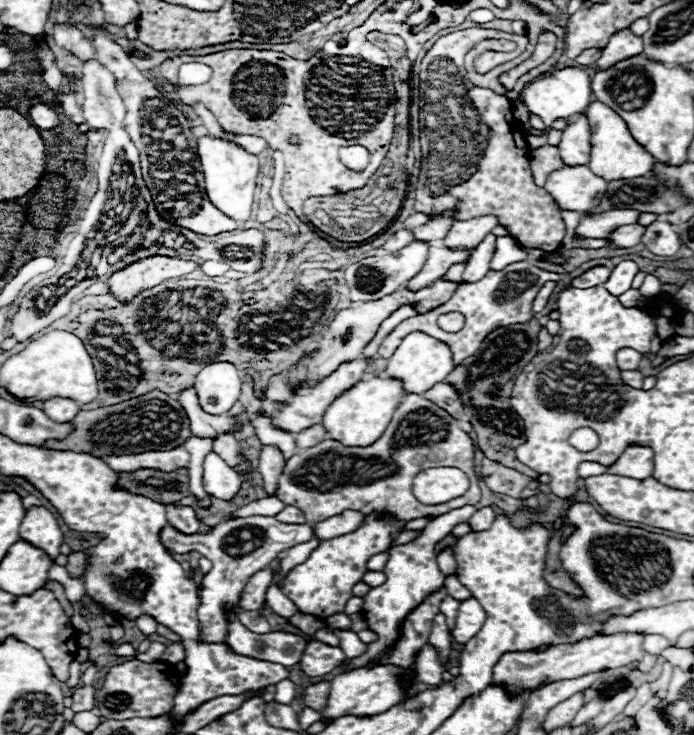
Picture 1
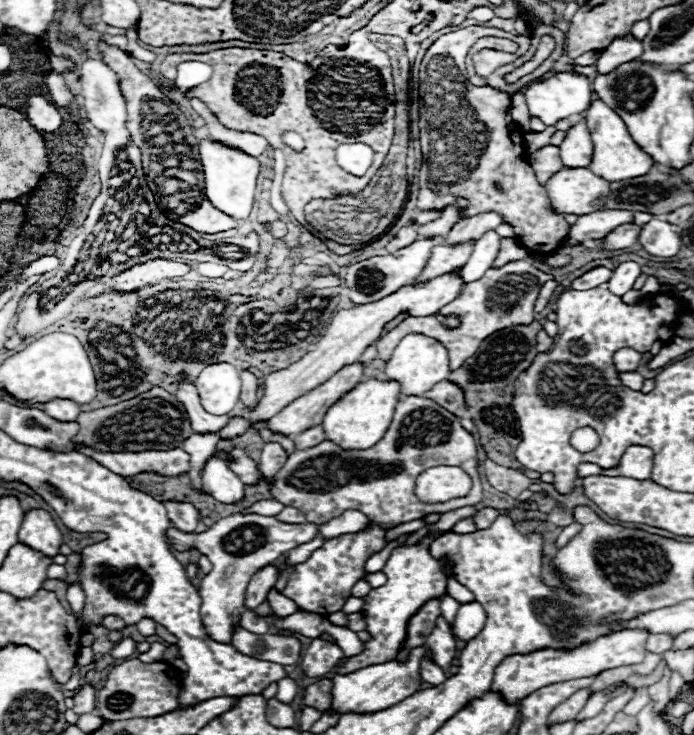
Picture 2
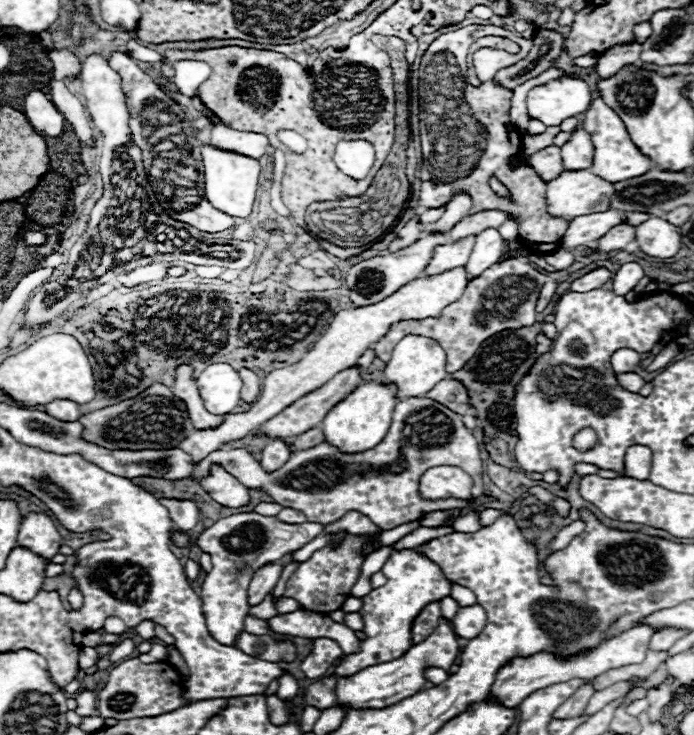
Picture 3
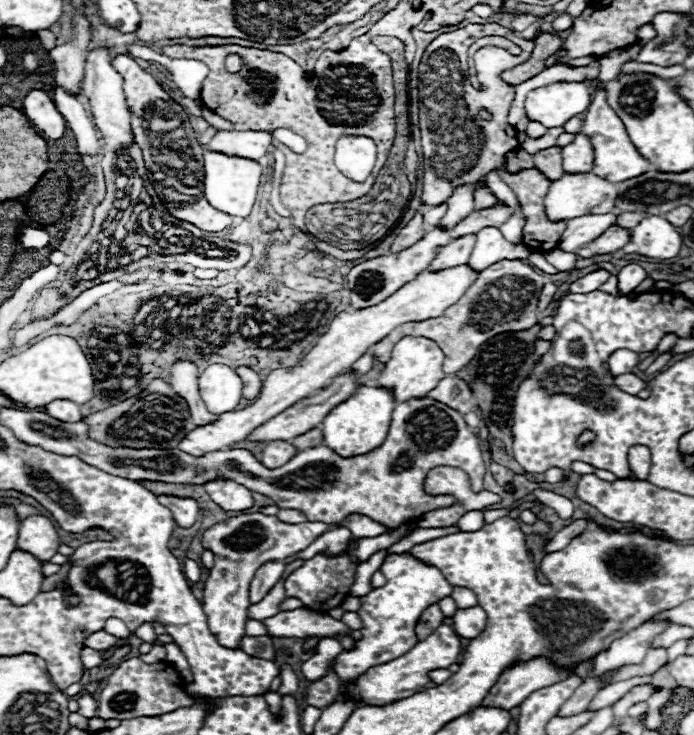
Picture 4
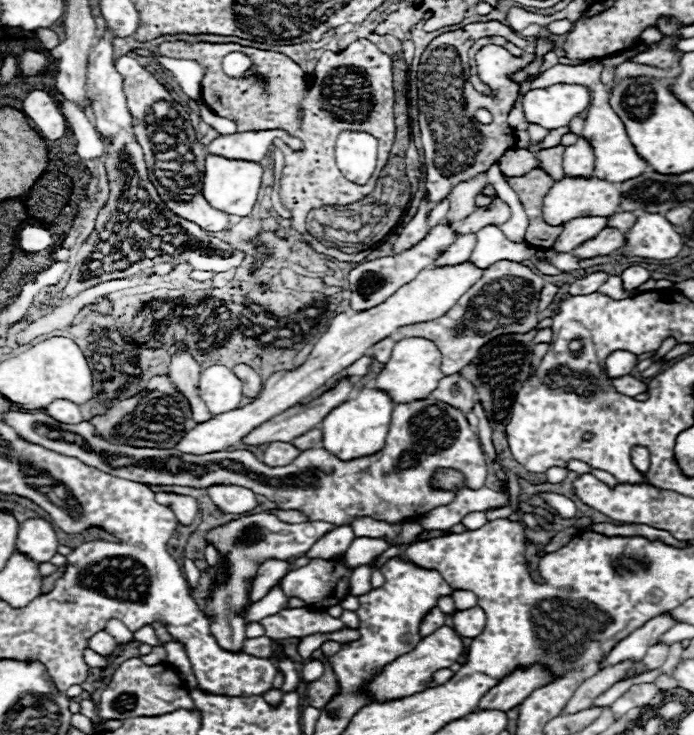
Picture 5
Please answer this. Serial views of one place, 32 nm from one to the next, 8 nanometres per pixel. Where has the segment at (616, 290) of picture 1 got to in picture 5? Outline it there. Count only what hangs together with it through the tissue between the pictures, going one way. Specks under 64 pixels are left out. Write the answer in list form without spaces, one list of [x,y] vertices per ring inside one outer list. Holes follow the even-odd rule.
[[[628,266],[620,274],[620,278],[622,278],[624,290],[634,290],[634,288],[638,288],[640,284],[644,284],[650,278],[650,272],[646,268],[642,268],[642,266]]]

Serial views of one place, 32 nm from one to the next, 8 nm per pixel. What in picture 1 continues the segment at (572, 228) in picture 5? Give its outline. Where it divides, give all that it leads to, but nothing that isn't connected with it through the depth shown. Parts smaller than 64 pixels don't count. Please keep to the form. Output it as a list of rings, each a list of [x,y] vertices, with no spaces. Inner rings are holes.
[[[608,210],[594,218],[582,218],[576,234],[580,238],[608,238],[618,226],[636,224],[640,218],[638,210]]]

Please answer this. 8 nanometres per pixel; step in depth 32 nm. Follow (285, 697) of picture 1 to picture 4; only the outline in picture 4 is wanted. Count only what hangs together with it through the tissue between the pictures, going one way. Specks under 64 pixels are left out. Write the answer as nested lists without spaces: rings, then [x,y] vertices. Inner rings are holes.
[[[288,664],[282,666],[280,678],[282,678],[282,684],[280,684],[280,688],[278,688],[278,694],[280,694],[280,696],[296,694],[296,690],[298,690],[298,678],[296,678],[296,674],[290,670]]]

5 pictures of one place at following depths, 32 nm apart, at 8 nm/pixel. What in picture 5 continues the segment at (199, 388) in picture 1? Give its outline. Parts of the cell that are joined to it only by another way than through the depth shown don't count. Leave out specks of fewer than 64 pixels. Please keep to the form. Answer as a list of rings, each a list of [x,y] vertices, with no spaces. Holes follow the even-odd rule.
[[[214,364],[200,374],[200,398],[210,414],[234,410],[242,400],[242,382],[230,368]]]

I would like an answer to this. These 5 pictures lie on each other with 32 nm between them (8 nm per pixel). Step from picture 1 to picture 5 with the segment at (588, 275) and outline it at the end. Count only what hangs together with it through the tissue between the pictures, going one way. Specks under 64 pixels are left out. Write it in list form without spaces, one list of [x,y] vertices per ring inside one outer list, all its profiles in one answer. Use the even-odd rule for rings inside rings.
[[[606,272],[588,274],[588,276],[580,278],[580,280],[576,280],[574,284],[570,284],[568,294],[592,294],[592,292],[596,292],[606,280],[608,280],[608,274],[606,274]]]

